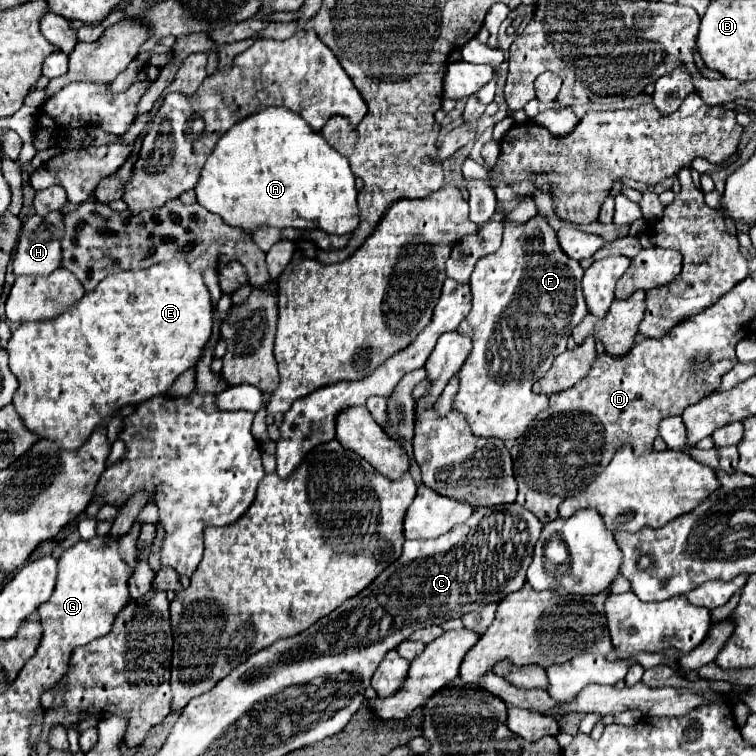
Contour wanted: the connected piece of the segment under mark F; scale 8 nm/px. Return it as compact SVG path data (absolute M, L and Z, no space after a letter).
M536 214L522 224L508 218L504 220L502 246L496 252L482 256L474 268L470 278L472 308L458 328L460 334L472 338L474 348L458 374L460 390L452 408L466 416L474 434L516 440L528 430L534 418L548 408L548 396L536 394L532 384L542 378L550 370L554 358L566 350L566 340L572 328L586 316L588 308L580 286L582 274L584 270L580 264L560 248L556 230L544 214Z

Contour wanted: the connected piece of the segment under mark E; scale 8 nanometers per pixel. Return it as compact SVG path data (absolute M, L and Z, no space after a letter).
M174 258L170 262L152 264L150 268L144 268L144 270L118 272L118 274L106 276L96 286L96 290L86 292L80 298L80 302L74 302L62 314L58 314L56 318L52 318L52 320L40 320L40 322L24 322L24 324L20 324L18 330L12 332L12 338L8 340L8 346L6 346L6 350L10 354L10 370L18 378L18 390L14 392L12 404L18 410L18 414L24 420L24 424L26 424L28 430L32 430L32 432L36 432L36 434L40 434L44 438L50 438L50 440L58 442L60 448L76 450L78 446L82 446L88 440L88 436L92 434L92 430L106 416L118 412L122 406L140 404L140 402L148 400L150 396L164 394L182 372L186 372L188 368L192 368L196 364L196 360L198 360L204 344L210 338L210 332L212 332L212 302L210 302L210 292L208 292L206 284L202 282L202 274L196 272L196 270L192 270L184 260Z

